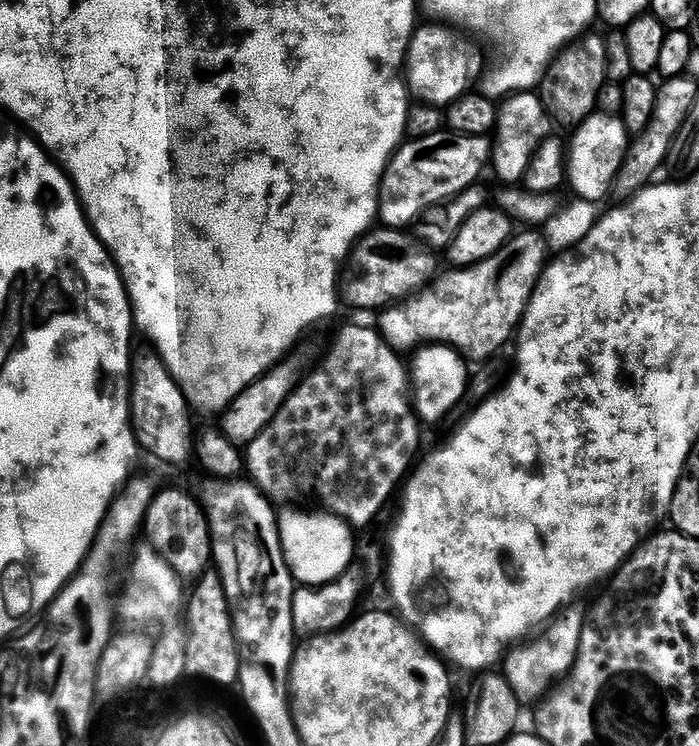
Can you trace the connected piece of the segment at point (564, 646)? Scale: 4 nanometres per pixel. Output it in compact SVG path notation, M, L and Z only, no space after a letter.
M576 606L569 607L567 610L561 611L543 629L544 636L538 637L533 644L521 643L519 646L513 647L503 657L502 675L508 680L509 686L513 688L521 705L528 706L532 703L535 705L544 700L554 685L563 680L575 666L585 619L583 611L580 613Z

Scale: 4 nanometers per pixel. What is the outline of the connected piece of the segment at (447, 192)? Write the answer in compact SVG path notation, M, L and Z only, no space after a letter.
M444 130L402 144L389 160L380 180L379 221L387 228L400 230L409 227L412 221L415 223L426 208L443 205L463 195L484 168L487 169L491 152L489 137L459 136Z

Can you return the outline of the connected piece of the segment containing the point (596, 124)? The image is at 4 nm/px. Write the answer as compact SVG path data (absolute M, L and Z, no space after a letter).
M593 114L575 129L576 137L566 152L566 180L581 201L599 202L613 191L616 175L630 147L630 133L619 116Z

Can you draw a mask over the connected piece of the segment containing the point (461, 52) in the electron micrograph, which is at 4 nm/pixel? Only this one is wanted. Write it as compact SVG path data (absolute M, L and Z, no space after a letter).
M420 26L412 33L412 41L408 47L408 59L406 61L406 83L409 93L421 105L447 106L453 104L459 96L465 95L469 91L468 83L472 80L472 60L468 57L467 50L460 48L459 42L451 36L451 34L453 35L451 31L442 26L428 27L432 28Z

